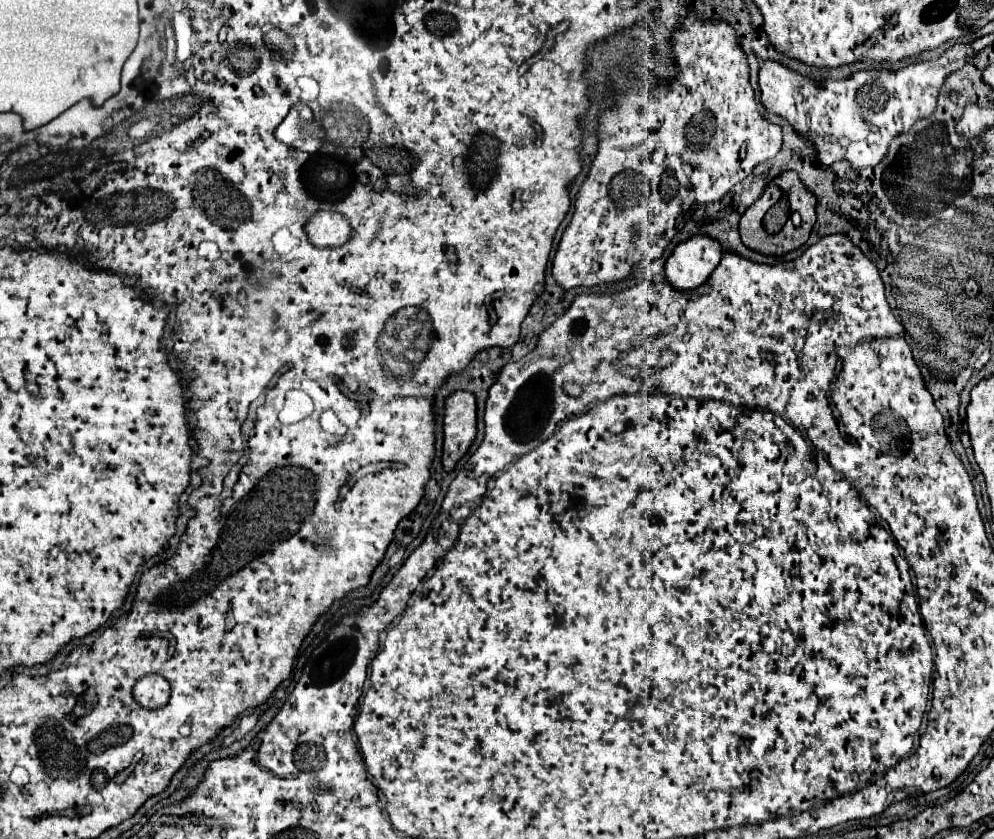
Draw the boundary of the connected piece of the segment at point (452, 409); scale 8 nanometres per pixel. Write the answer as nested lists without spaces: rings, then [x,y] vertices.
[[[454,391],[444,401],[442,465],[452,471],[476,437],[476,399],[470,391]]]

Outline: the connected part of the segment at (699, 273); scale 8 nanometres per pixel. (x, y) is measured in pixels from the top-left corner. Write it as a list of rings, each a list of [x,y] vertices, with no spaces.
[[[692,235],[688,241],[676,245],[676,249],[666,261],[664,273],[676,289],[696,289],[700,283],[704,283],[710,277],[710,271],[718,265],[720,255],[722,255],[722,245],[716,239],[712,239],[710,235]]]

